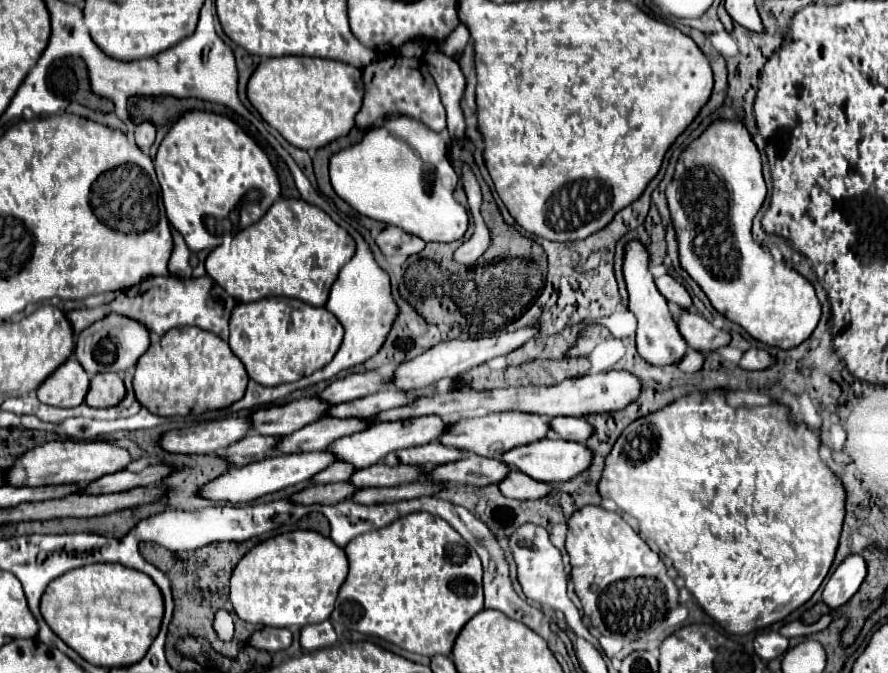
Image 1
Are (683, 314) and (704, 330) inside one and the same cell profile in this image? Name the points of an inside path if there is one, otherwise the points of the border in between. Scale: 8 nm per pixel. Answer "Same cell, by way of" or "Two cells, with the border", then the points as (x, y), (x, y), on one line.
Same cell, by way of (695, 318)

